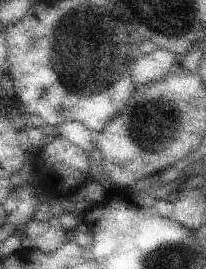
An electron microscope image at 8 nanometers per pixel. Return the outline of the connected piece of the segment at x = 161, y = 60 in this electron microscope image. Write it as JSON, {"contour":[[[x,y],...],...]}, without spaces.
{"contour":[[[156,48],[152,54],[142,54],[132,66],[132,84],[134,90],[142,90],[150,82],[158,82],[170,76],[170,68],[178,64],[176,56],[170,50]]]}

